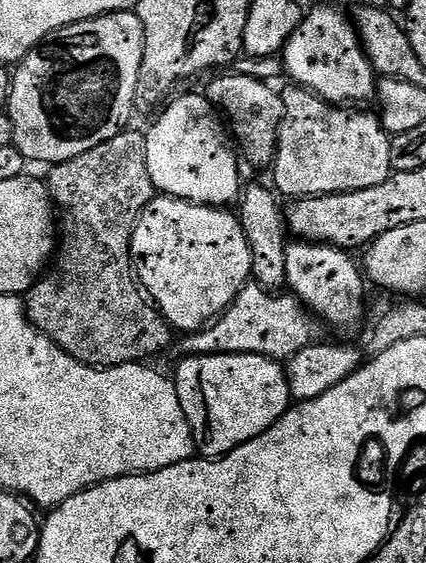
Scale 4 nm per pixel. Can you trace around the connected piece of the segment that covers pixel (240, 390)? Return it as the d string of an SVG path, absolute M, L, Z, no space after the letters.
M187 355L180 361L182 363L175 374L179 405L183 405L183 413L187 413L193 446L204 458L219 459L239 449L239 445L247 445L247 441L258 439L291 406L285 368L276 359L262 355Z

